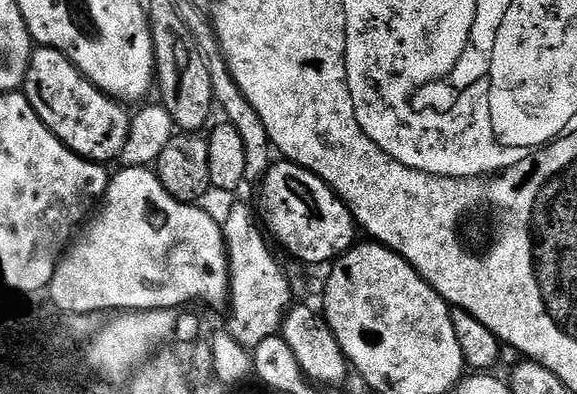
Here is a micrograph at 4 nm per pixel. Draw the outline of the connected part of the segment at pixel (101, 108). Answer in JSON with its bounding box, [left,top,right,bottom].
[22,46,130,162]

